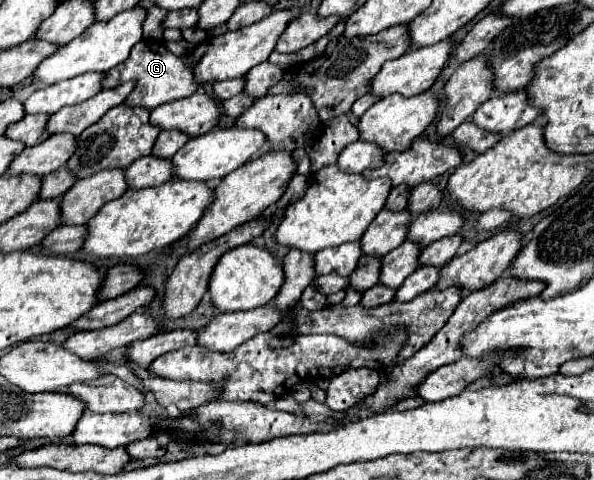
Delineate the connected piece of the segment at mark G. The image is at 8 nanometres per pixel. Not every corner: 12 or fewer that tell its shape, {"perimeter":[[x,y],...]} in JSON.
{"perimeter":[[139,41],[103,89],[135,79],[125,105],[155,109],[201,87],[189,57]]}

